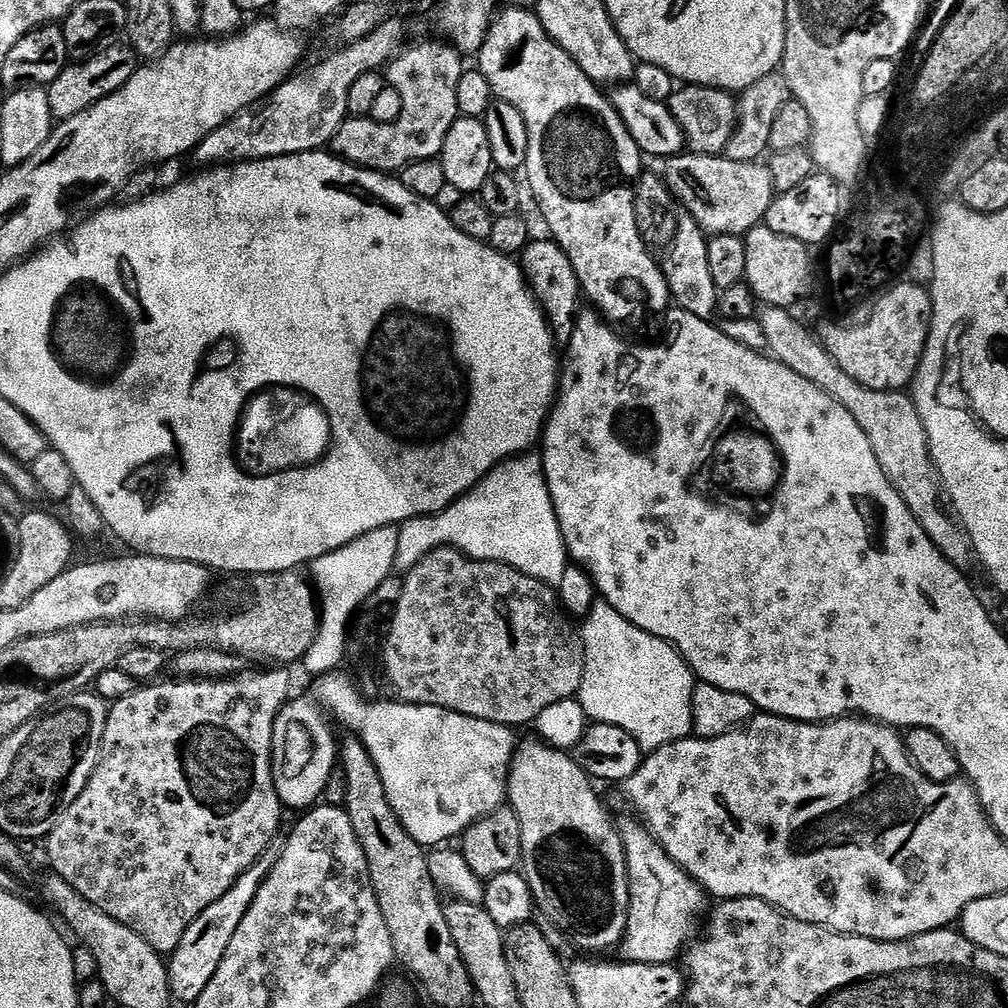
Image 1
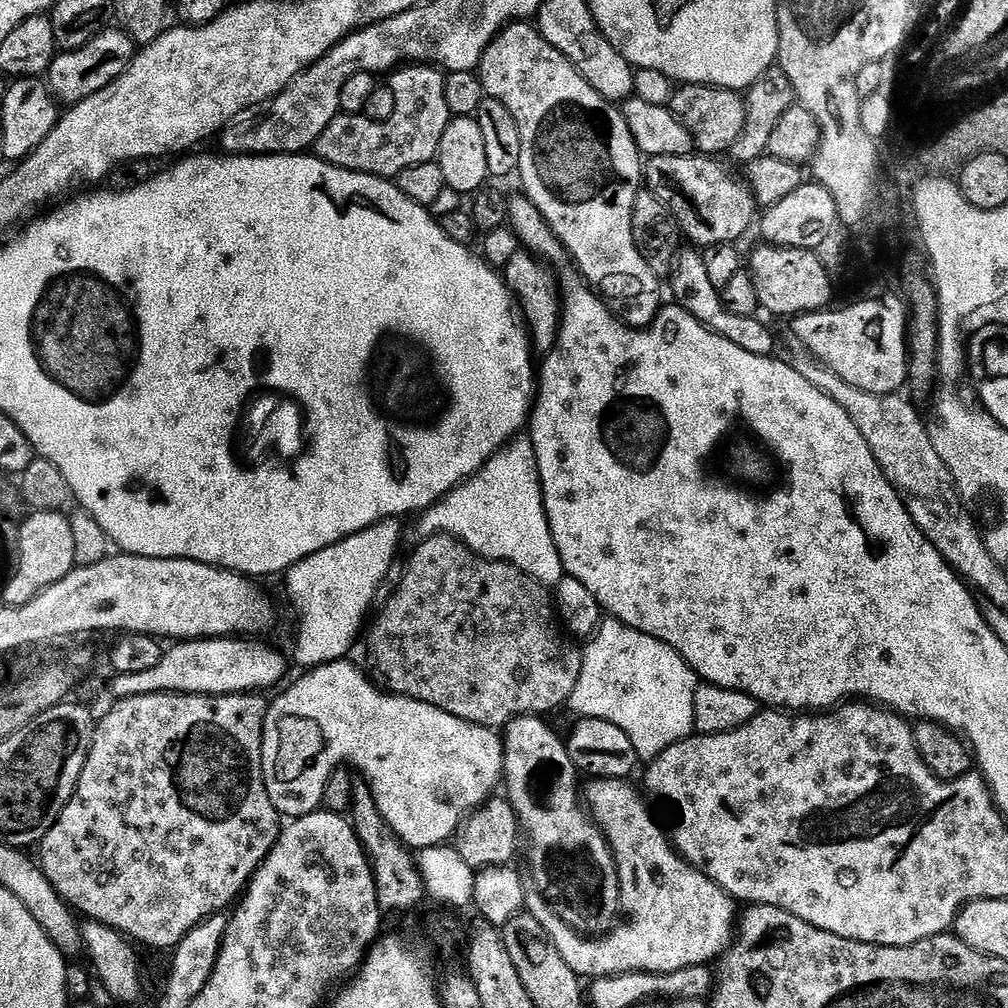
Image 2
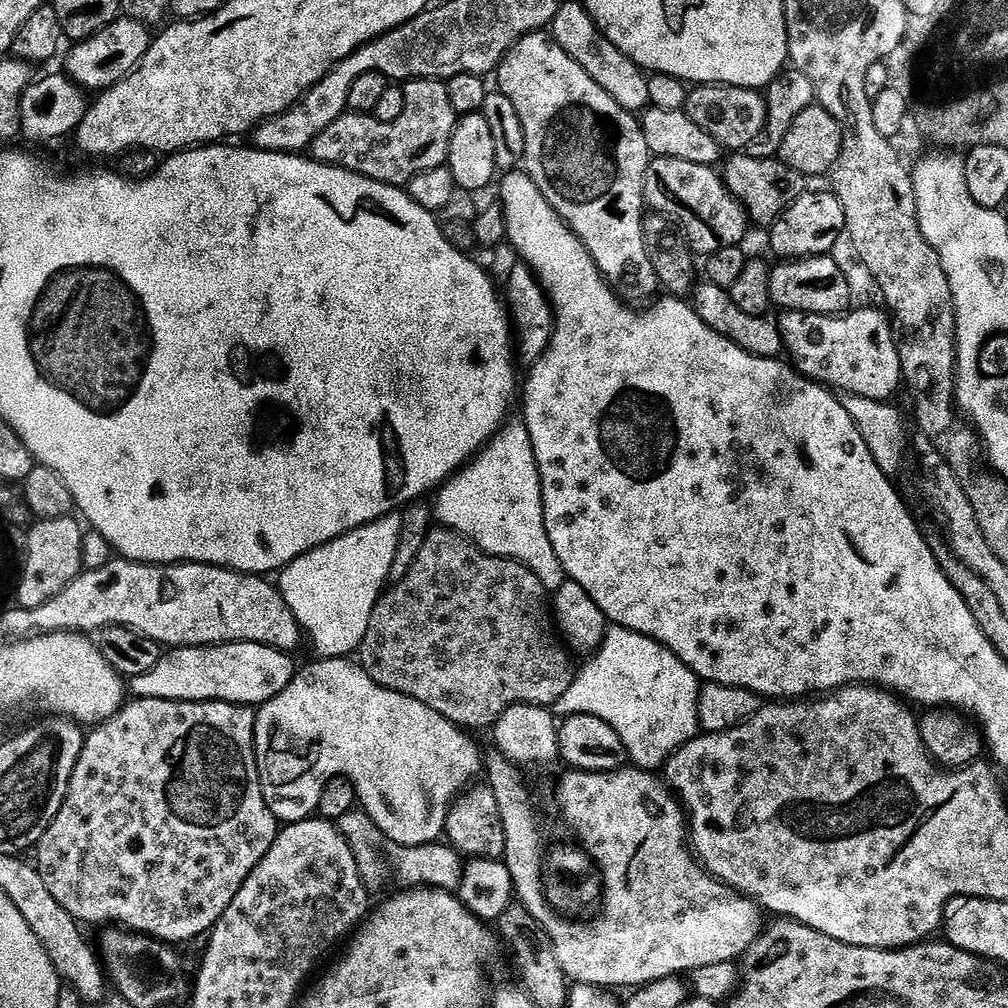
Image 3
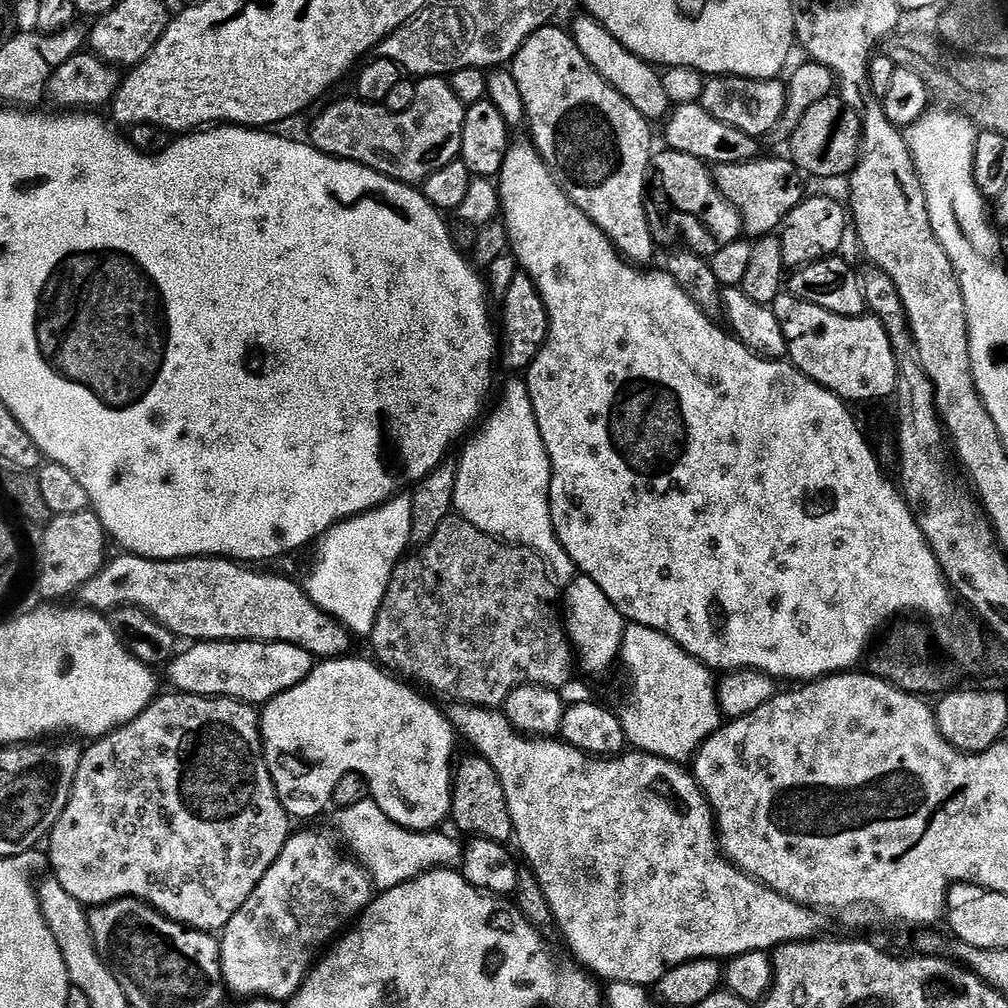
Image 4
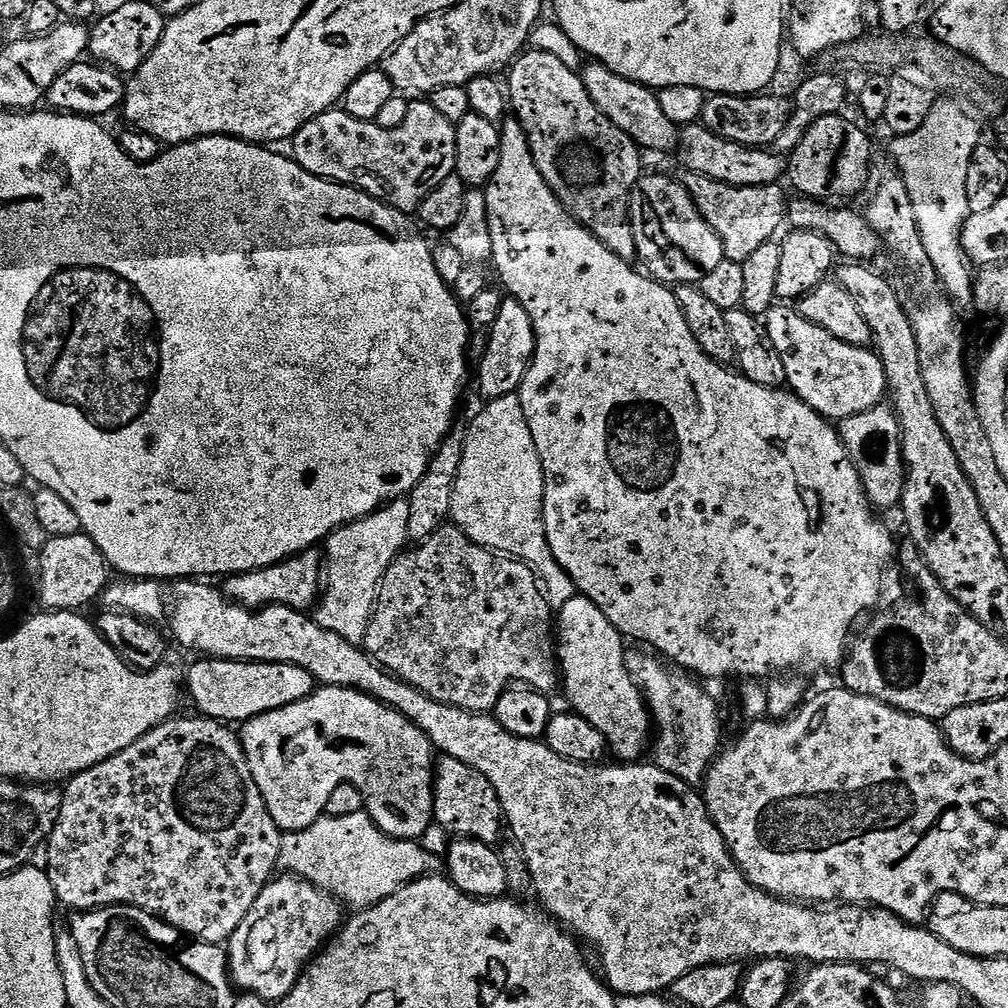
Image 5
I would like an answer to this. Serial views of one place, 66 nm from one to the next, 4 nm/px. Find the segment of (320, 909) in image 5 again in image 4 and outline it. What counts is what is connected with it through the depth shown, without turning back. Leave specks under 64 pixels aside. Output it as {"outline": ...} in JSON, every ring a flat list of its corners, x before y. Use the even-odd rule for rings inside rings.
{"outline":[[300,832,289,835,288,840,284,844,284,848,278,854,276,861,270,866,270,870,266,870,266,874,262,874,262,882,258,882,258,886,254,886,254,894,250,894,250,898,246,898,246,902,234,914,234,918,230,918,230,922,222,930,222,935,218,940,218,964,220,960,220,972,224,975,224,984,236,996,254,996,253,998,263,998,265,1001,287,1002,295,996,300,985,304,983,309,972,312,971,317,963,318,957,333,943,334,938,339,937,359,917,360,913,368,907,373,899,374,890,366,879,365,873,347,855,339,856,336,848,324,836,319,836,316,832],[272,936,272,956,264,947,268,944,268,939]]}

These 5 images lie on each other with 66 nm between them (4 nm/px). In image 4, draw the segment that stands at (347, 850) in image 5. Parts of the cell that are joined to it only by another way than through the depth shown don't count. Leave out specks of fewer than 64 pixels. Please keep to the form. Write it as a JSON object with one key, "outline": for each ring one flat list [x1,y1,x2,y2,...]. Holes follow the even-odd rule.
{"outline":[[363,798,354,806,339,809,338,816,340,816,341,838,352,847,351,855,367,869,371,883,377,889,387,890,399,884,405,884,406,881,414,880,433,870,447,869,455,865,452,864,455,860,457,863,461,859,461,845,456,845,454,841,447,840,444,836,436,836,440,834,407,832,391,824,376,809,371,799]]}

